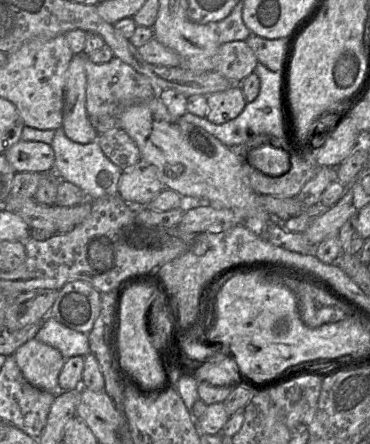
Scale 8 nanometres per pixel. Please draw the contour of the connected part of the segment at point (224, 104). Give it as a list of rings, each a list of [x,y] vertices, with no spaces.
[[[239,84],[225,91],[207,96],[208,113],[206,118],[214,124],[223,124],[236,118],[246,106],[246,100]]]

